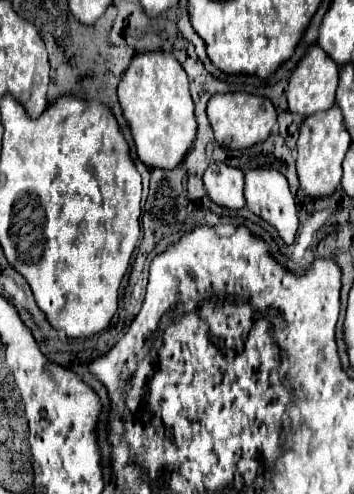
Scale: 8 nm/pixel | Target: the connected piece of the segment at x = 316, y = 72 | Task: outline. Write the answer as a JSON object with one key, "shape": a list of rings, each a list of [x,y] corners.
{"shape":[[[310,46],[306,56],[300,60],[300,64],[294,68],[290,78],[290,90],[288,90],[288,108],[306,118],[318,112],[326,112],[334,106],[334,94],[338,86],[338,64],[320,50],[320,46]]]}

